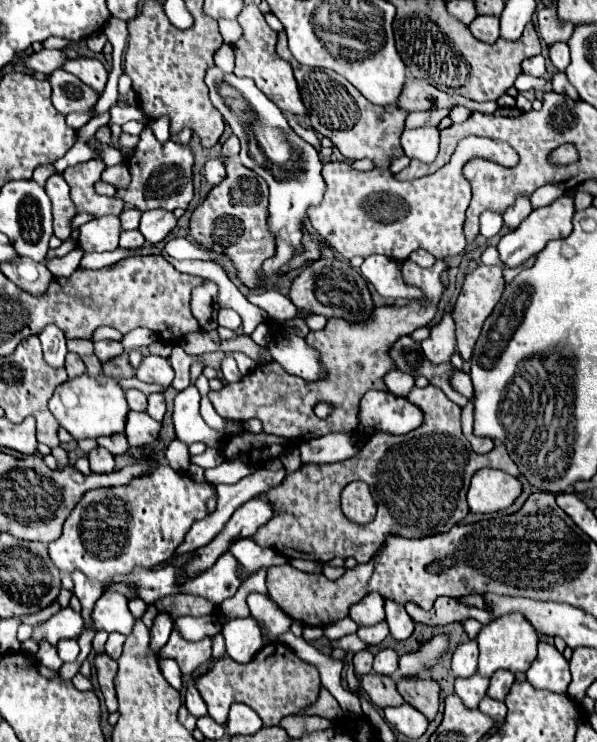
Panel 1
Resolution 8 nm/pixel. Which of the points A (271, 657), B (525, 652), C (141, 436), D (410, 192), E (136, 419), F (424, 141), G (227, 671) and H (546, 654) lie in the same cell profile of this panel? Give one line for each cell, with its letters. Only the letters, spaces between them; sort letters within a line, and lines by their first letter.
A G
B
C E
D
F
H

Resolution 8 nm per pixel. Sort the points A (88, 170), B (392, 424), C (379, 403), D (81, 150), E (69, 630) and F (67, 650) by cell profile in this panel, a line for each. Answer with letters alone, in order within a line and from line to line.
A
B C
D
E
F

